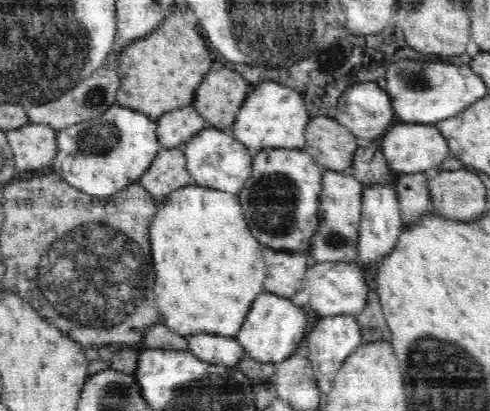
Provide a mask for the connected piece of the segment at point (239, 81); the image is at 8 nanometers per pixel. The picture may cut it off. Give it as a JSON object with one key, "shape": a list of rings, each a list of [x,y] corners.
{"shape":[[[220,66],[205,75],[194,92],[192,104],[208,126],[231,131],[238,110],[254,88],[235,70]]]}

